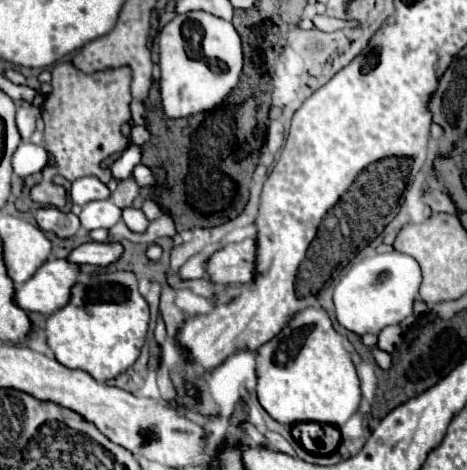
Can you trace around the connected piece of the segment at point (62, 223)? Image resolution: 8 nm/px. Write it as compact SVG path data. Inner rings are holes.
M55 207L39 209L35 215L35 221L41 231L49 231L57 235L59 239L69 239L79 231L79 219L75 213L61 213Z

